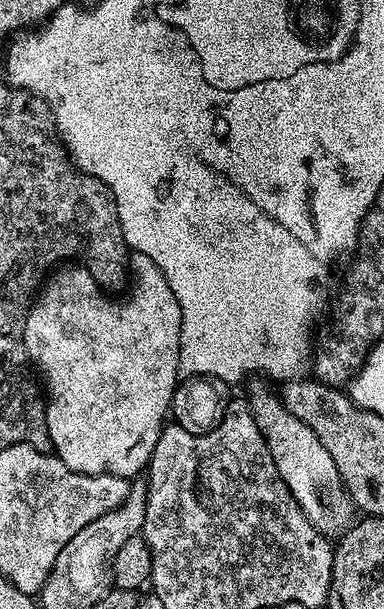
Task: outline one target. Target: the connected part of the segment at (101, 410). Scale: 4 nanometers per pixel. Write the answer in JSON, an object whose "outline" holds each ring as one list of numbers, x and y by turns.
{"outline":[[132,251,128,256,128,270,130,272,130,290,127,292,128,299,121,303,115,303,115,298,109,297,100,290,100,286,94,281,89,271,79,265,68,265,57,270,52,280,43,284,42,290,35,296,34,302,28,308,28,316,24,325,24,347,28,351,29,360,34,364,35,370,40,370,39,378,44,378,43,386,46,388,46,425,50,433,52,451,72,471,83,475,123,475,136,477,145,470,149,461,152,460,154,449,158,445,158,437,162,430,162,424,169,418,172,406,172,394,176,391,178,382,178,361,180,360,180,326,182,325,182,309,178,305,178,297,174,297,174,289,166,281,162,269,146,257,146,253]]}

